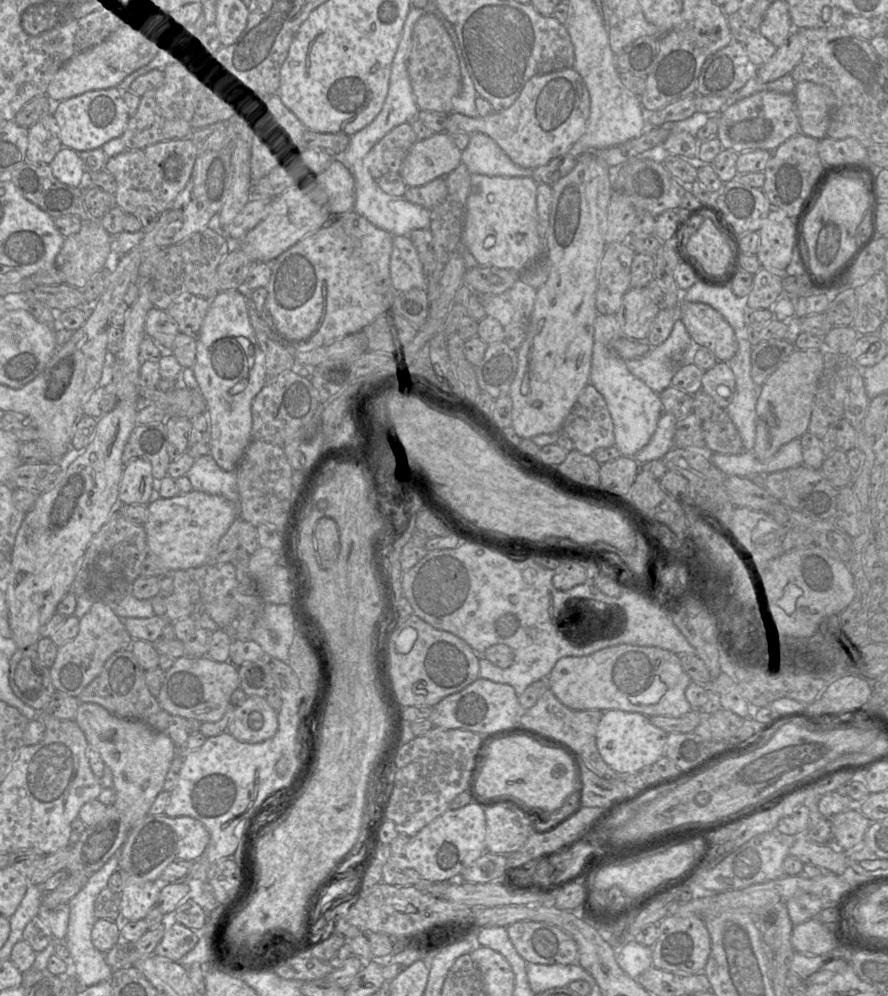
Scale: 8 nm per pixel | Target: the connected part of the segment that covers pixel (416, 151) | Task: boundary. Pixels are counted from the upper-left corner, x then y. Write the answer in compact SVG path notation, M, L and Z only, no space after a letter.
M446 132L435 133L425 140L417 140L408 152L398 173L408 188L425 185L439 177L446 177L462 162L462 151Z

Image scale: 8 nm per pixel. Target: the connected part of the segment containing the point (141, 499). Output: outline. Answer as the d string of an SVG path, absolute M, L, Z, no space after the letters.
M137 458L124 466L119 485L119 504L148 505L154 489L152 465L145 458Z

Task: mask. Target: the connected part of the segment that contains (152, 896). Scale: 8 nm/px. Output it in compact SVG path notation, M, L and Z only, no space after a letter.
M158 881L135 884L128 882L121 892L121 913L124 921L144 919L155 906L160 895L161 883Z

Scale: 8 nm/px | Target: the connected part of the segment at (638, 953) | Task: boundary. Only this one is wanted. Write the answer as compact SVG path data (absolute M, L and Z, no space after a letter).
M630 940L618 949L616 962L629 977L637 979L652 967L652 948Z

